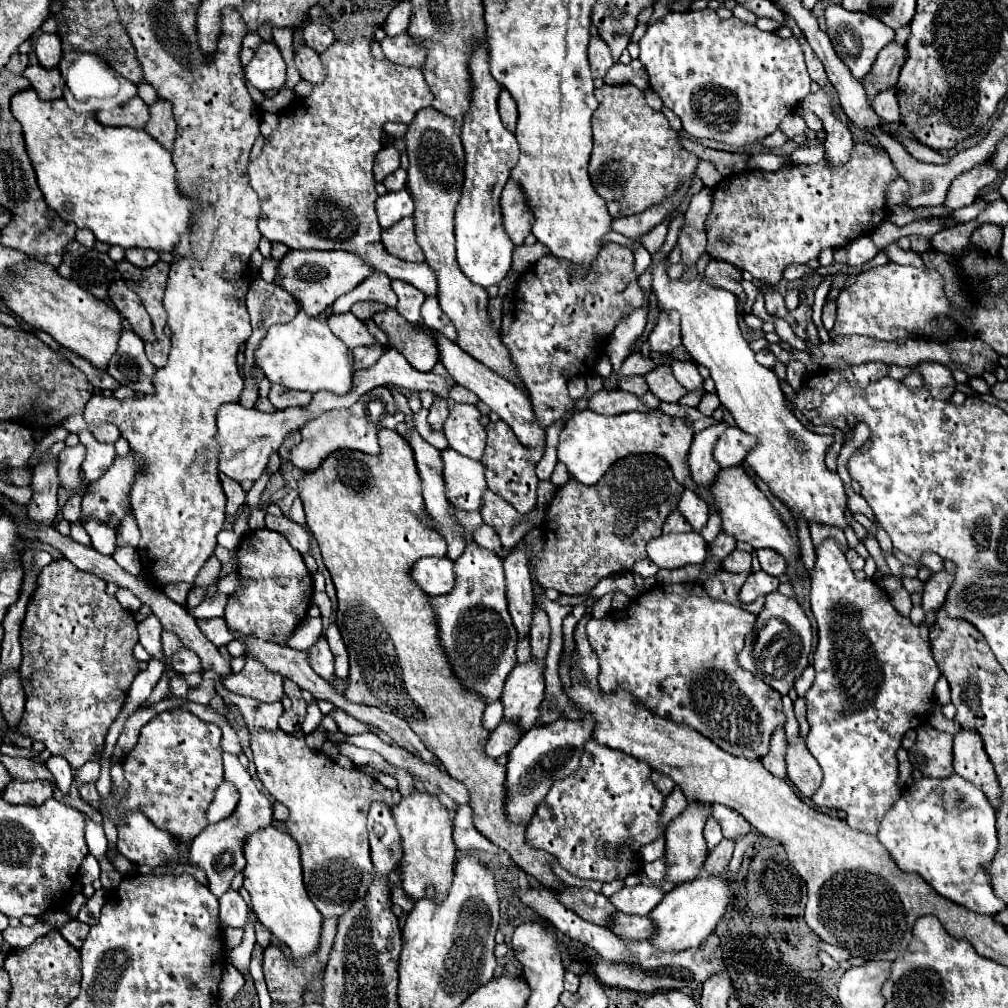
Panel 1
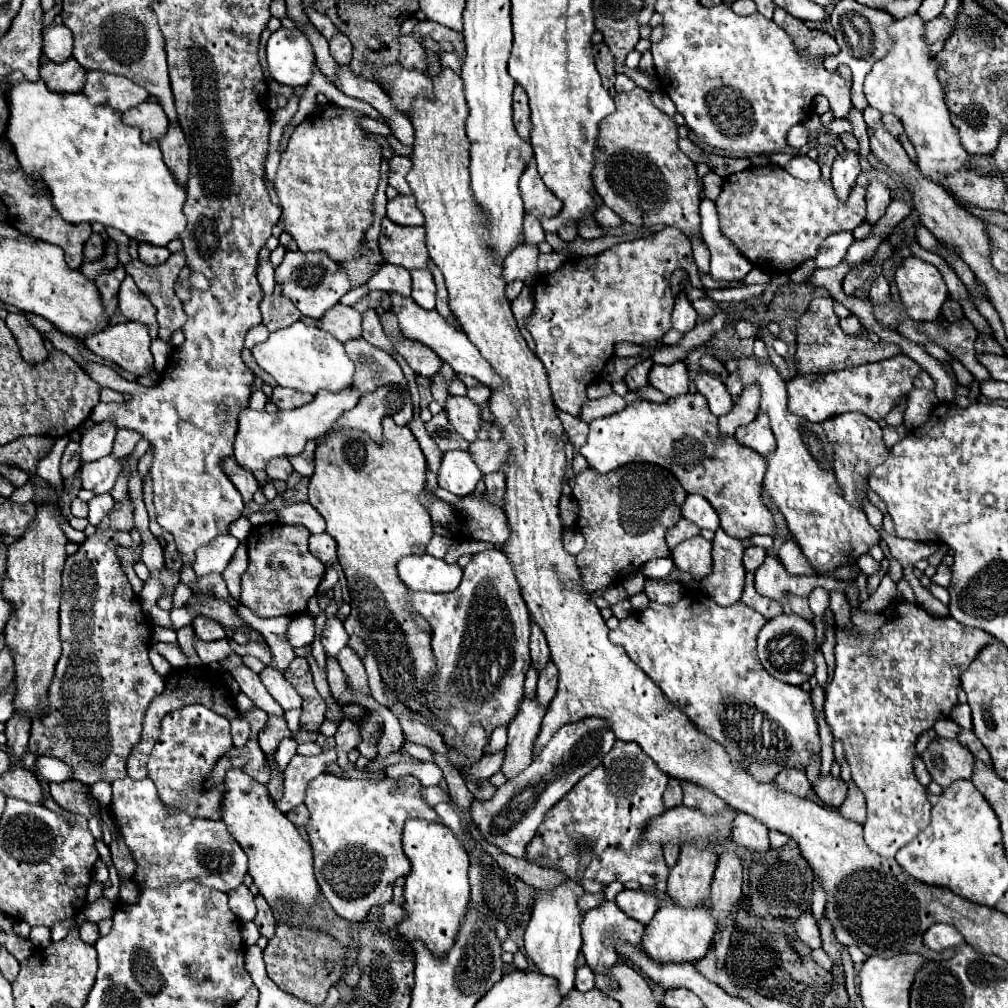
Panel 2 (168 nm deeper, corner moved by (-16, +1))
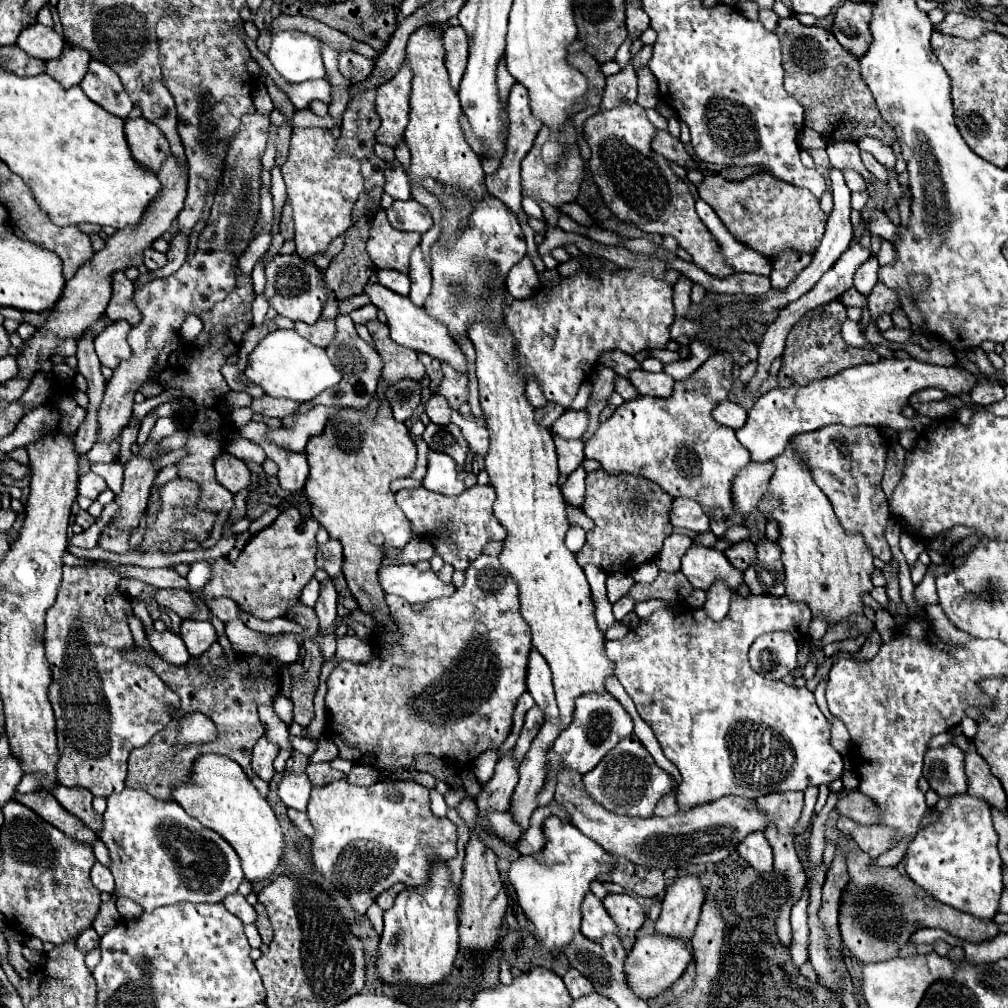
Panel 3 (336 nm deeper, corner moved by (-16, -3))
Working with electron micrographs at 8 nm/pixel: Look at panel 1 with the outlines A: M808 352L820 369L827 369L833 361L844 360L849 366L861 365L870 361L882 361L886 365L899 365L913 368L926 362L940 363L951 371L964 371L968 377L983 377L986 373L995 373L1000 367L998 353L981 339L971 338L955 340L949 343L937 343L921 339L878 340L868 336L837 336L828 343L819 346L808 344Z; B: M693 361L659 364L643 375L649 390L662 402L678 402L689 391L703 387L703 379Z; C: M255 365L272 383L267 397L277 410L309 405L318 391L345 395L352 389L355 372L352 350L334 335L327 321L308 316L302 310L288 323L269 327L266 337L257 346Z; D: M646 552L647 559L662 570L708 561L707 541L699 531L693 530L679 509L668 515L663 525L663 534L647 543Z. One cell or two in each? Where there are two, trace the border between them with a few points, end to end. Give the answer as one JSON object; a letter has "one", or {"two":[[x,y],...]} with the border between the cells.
{"A":"one","B":{"two":[[671,364],[670,368],[673,376],[688,391]]},"C":{"two":[[272,384],[279,383],[293,390],[308,390],[313,393]]},"D":{"two":[[692,530],[677,532],[663,534]]}}

